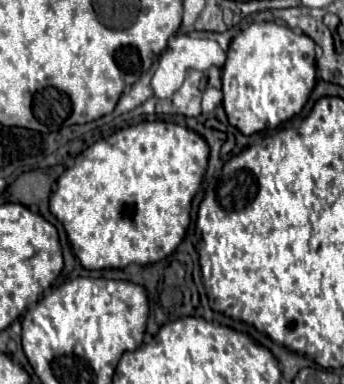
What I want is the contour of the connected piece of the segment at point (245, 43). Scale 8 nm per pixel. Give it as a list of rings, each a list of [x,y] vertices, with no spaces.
[[[255,22],[227,50],[223,78],[223,108],[229,124],[241,134],[255,134],[297,116],[315,86],[315,44],[277,22]]]

